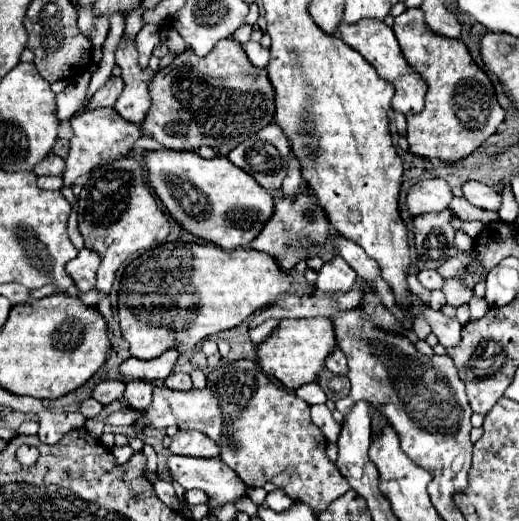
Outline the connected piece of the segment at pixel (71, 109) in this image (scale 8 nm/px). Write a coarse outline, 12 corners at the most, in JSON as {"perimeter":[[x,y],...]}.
{"perimeter":[[89,73],[79,75],[55,95],[57,119],[71,119],[81,111]]}

